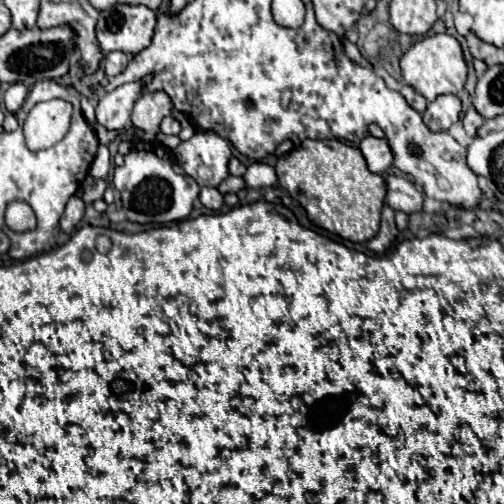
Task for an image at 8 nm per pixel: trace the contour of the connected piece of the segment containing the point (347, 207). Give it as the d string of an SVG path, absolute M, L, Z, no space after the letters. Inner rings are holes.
M314 140L314 142L306 142L306 146L300 146L284 156L278 158L276 162L276 176L280 186L302 204L302 208L306 210L308 218L312 224L316 224L318 228L324 228L344 240L350 242L366 242L372 236L376 236L378 226L380 226L380 210L384 206L384 176L380 174L372 174L366 168L364 156L356 146L344 144L340 140Z

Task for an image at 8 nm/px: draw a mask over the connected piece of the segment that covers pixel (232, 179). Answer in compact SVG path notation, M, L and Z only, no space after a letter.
M228 176L220 186L218 186L218 190L222 192L222 194L230 194L230 192L240 192L242 188L246 188L246 182L244 182L244 178L236 178L236 176Z

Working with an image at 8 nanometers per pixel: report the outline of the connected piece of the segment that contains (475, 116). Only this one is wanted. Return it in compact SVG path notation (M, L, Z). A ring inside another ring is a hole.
M470 108L468 112L466 112L466 116L464 116L464 128L466 128L466 132L470 134L470 136L476 136L476 130L482 126L482 122L484 122L484 118L476 112L476 108Z

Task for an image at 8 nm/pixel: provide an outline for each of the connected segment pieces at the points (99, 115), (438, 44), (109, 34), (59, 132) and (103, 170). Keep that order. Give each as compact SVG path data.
M130 82L106 92L96 104L96 120L108 130L124 128L130 122L130 112L138 96L142 94L142 82Z
M432 34L418 40L402 58L400 58L402 78L408 86L420 92L428 102L440 94L458 94L466 82L466 62L458 40L450 34Z
M116 4L100 12L96 36L102 52L122 50L132 56L150 44L154 34L156 14L146 6Z
M66 100L36 104L24 122L24 138L30 150L44 150L60 142L71 123L72 105Z
M106 146L98 148L96 160L90 166L90 176L100 178L100 180L108 180L108 176L110 176L110 154L108 154Z

